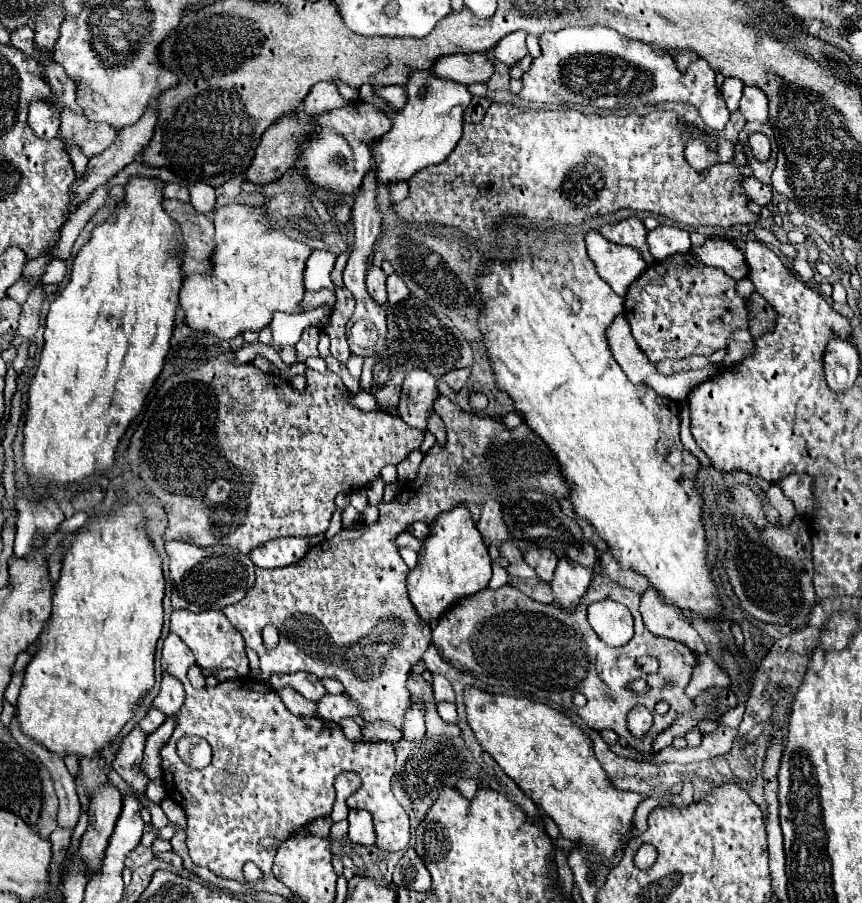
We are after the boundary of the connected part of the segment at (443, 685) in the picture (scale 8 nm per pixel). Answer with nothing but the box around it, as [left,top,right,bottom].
[432,674,456,706]

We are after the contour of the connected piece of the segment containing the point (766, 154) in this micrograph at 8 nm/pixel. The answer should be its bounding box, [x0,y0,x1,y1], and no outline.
[750,132,770,162]

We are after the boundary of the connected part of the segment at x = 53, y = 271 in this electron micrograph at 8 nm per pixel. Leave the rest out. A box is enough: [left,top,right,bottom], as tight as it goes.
[40,260,66,284]

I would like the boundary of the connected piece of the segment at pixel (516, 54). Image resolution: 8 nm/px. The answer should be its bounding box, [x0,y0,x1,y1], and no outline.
[492,32,528,66]

